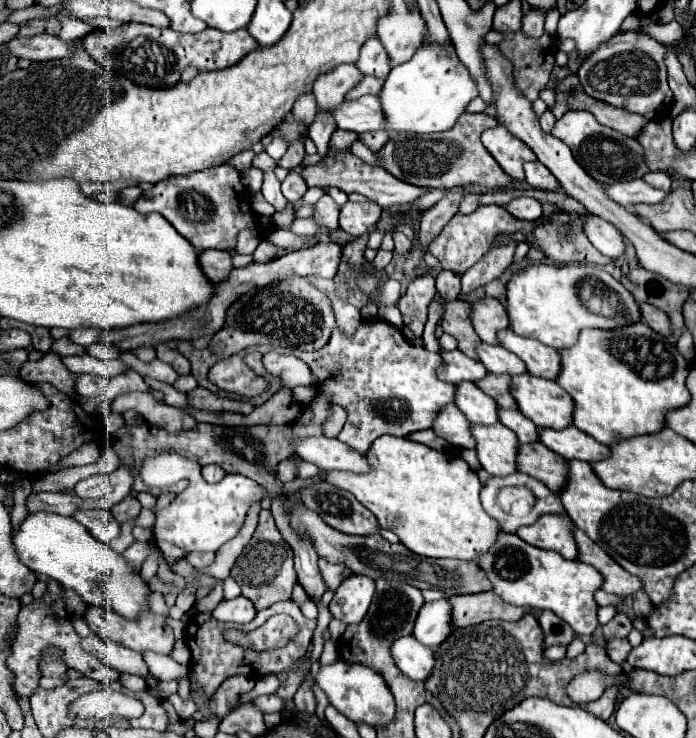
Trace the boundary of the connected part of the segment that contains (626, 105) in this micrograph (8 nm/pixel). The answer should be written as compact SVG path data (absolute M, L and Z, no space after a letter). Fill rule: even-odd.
M621 31L609 41L601 43L577 71L581 89L599 101L613 107L643 115L645 119L663 117L671 109L671 89L667 85L667 71L663 61L663 45L643 31Z

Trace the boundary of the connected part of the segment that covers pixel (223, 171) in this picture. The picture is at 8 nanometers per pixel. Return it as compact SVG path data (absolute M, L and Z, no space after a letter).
M219 165L161 181L149 191L143 191L143 195L135 201L133 207L139 213L153 211L163 215L195 247L195 251L203 251L233 249L235 237L243 229L265 231L265 227L261 227L247 201L247 187L241 185L239 171L235 171L229 165Z

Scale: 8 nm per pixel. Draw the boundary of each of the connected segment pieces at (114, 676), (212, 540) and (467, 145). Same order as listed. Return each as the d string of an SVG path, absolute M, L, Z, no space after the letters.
M49 581L49 591L43 595L43 599L39 601L33 601L31 605L27 607L21 607L19 611L19 617L17 617L17 623L19 623L19 633L15 637L15 643L13 643L13 649L11 649L11 655L7 657L7 667L15 673L15 691L19 695L31 695L37 685L39 685L39 679L41 679L41 671L39 671L39 659L41 659L41 653L47 645L57 645L59 649L63 649L63 659L65 663L71 667L71 669L77 669L81 671L85 677L91 677L91 679L97 679L101 683L111 683L111 681L117 681L119 679L119 673L113 671L111 667L103 665L97 657L93 657L91 653L83 651L81 647L81 637L75 633L73 625L71 625L71 615L67 613L65 609L65 603L63 603L63 587L55 581Z
M199 475L197 479L191 479L189 487L181 495L177 495L165 509L159 509L155 513L155 523L151 527L155 545L169 567L187 559L191 553L217 551L223 543L239 533L251 503L261 501L263 497L265 489L257 481L243 475L225 475L215 485L205 483Z
M463 113L457 123L443 133L429 133L423 137L415 137L413 133L399 133L399 137L391 137L377 155L385 171L415 187L451 189L479 185L489 191L511 189L513 179L497 165L479 139L481 133L493 125L497 125L497 119L487 113Z

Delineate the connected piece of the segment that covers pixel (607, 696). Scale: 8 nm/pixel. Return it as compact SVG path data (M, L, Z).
M617 685L607 687L607 691L601 695L601 699L587 703L587 711L593 713L593 715L599 715L603 721L607 721L613 715L613 711L615 711L617 695L619 695L619 687Z

